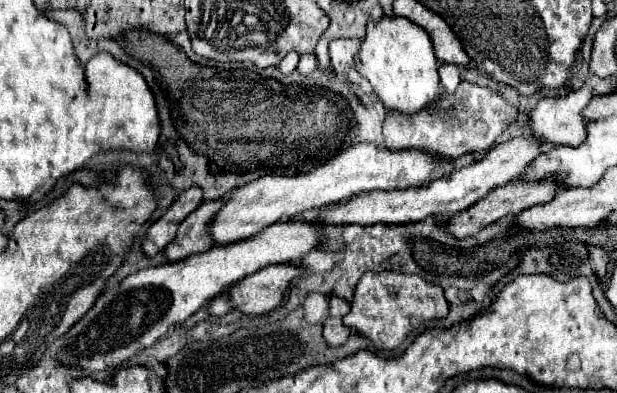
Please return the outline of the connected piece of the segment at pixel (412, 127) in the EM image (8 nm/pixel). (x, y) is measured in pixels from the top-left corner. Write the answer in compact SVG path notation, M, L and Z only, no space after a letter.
M461 82L455 94L443 92L433 104L423 108L419 116L399 116L395 110L389 112L383 122L383 138L389 150L425 148L447 158L459 158L463 154L491 150L495 140L509 130L517 116L519 112L499 94L489 92L489 88Z

